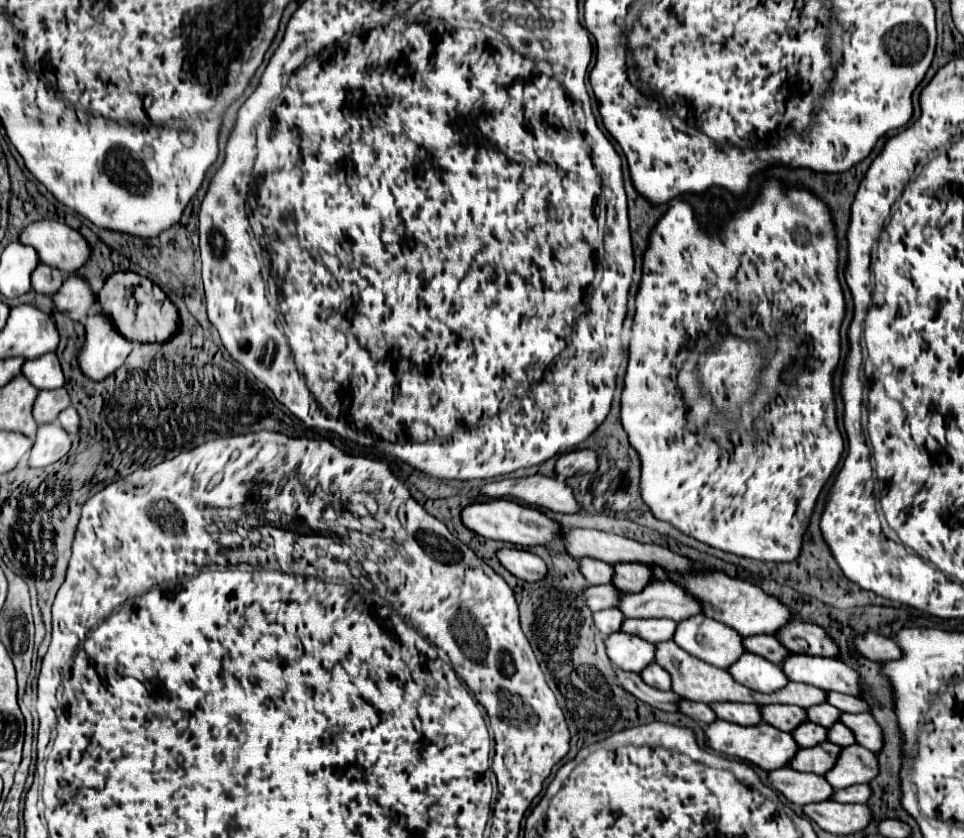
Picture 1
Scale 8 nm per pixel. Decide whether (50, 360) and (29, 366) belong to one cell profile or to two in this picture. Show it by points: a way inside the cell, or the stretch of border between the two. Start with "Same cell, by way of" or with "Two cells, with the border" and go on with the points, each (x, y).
Same cell, by way of (39, 367)

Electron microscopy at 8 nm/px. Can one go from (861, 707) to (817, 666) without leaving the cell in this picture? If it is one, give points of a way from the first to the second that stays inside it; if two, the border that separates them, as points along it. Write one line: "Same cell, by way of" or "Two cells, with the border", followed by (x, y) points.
Two cells, with the border (827, 692), (837, 691), (840, 693), (853, 695), (854, 697), (861, 697)

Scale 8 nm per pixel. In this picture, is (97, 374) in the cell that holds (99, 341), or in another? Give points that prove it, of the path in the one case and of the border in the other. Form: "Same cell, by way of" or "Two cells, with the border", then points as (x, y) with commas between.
Same cell, by way of (94, 357)

